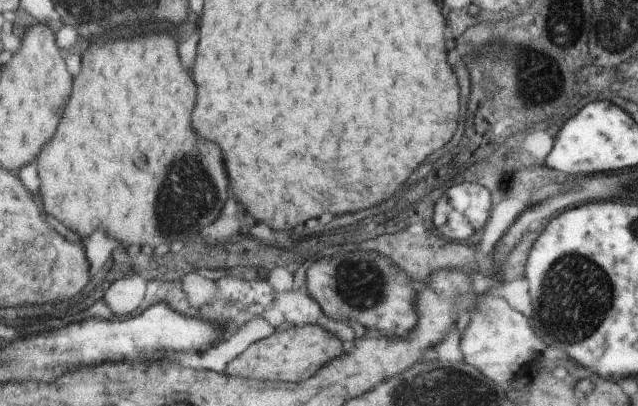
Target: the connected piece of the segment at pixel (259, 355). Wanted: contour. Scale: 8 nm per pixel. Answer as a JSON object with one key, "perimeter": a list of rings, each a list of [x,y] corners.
{"perimeter":[[[302,325],[280,329],[271,335],[252,343],[231,365],[227,373],[247,379],[265,379],[265,381],[303,381],[315,375],[327,361],[343,353],[341,341],[320,325]]]}

